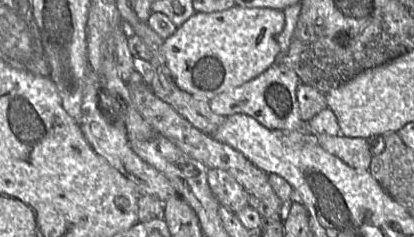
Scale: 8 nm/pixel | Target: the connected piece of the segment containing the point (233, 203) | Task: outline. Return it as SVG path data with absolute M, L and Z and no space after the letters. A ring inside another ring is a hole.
M208 169L208 185L223 207L236 214L248 205L245 189L226 171Z

